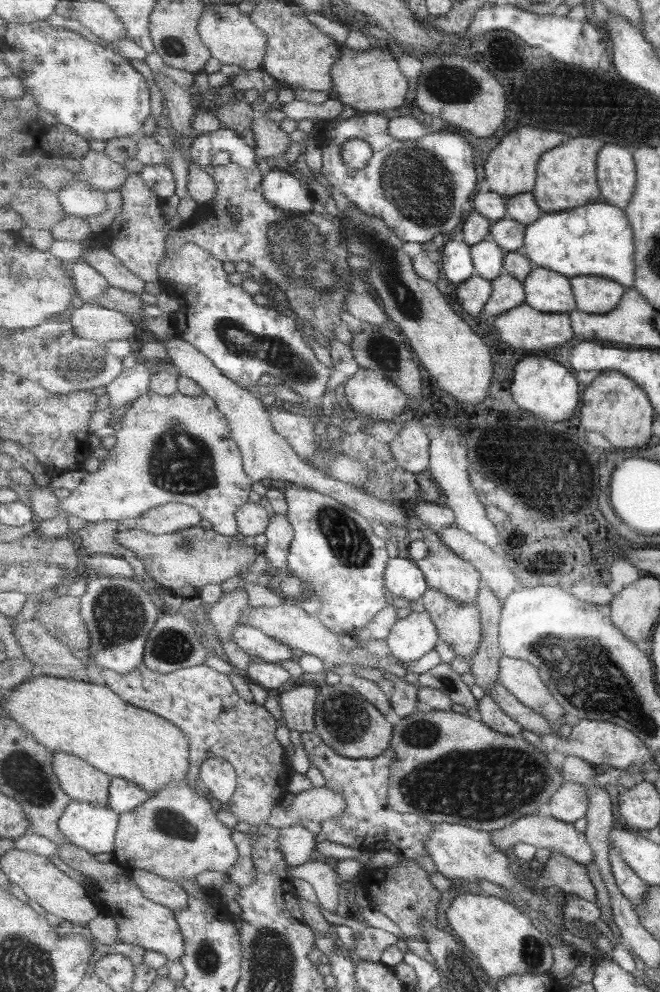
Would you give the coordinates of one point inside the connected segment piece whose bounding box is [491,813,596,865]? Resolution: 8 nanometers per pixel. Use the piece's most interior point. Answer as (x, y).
(547, 832)

